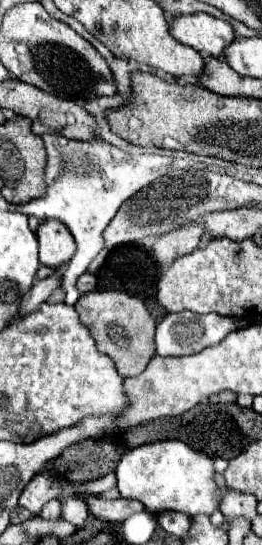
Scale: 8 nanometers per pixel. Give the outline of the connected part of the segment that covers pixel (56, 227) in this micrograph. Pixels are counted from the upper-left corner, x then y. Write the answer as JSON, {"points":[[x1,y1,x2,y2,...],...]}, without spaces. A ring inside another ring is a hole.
{"points":[[42,221,36,239,40,243,40,263,48,267,70,261,76,251,76,241,62,221]]}

